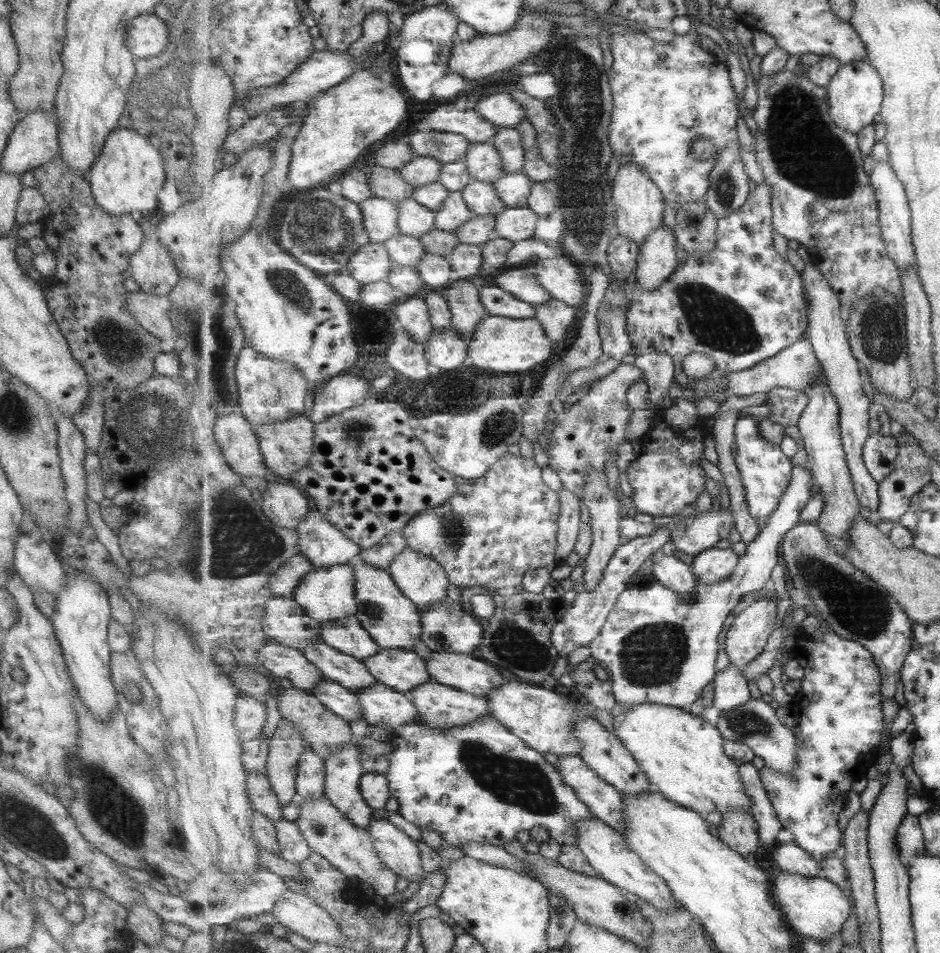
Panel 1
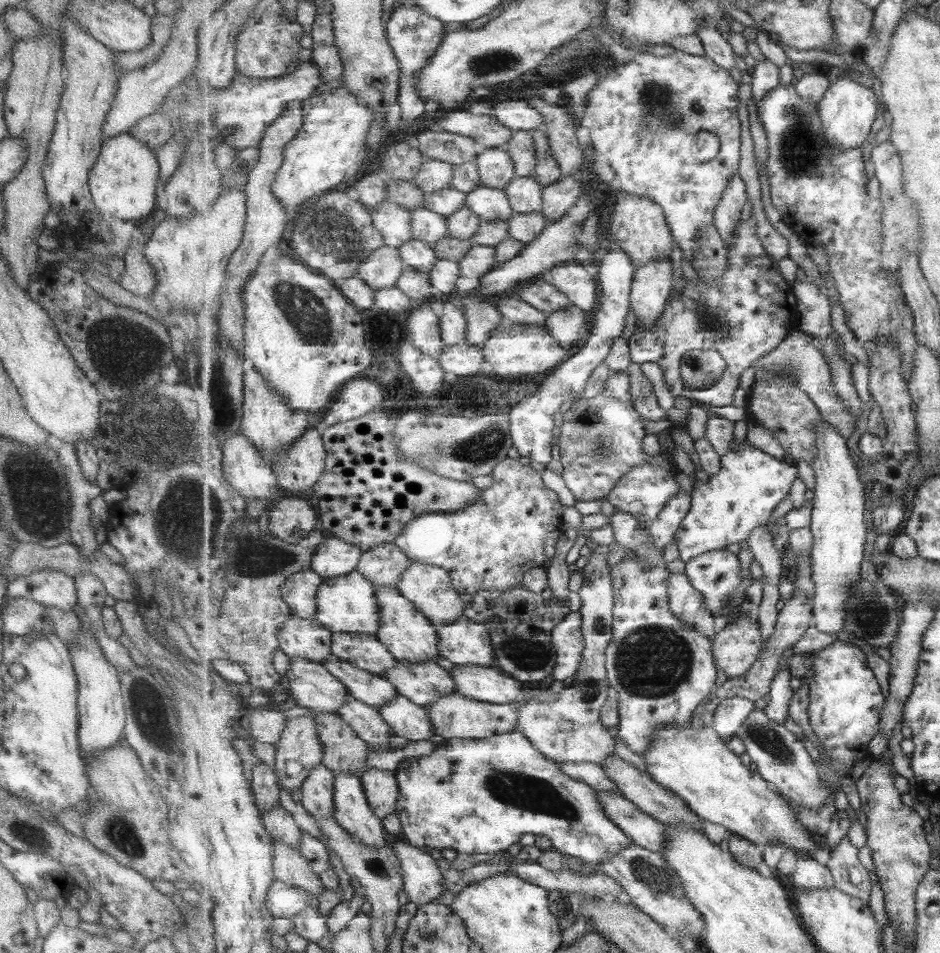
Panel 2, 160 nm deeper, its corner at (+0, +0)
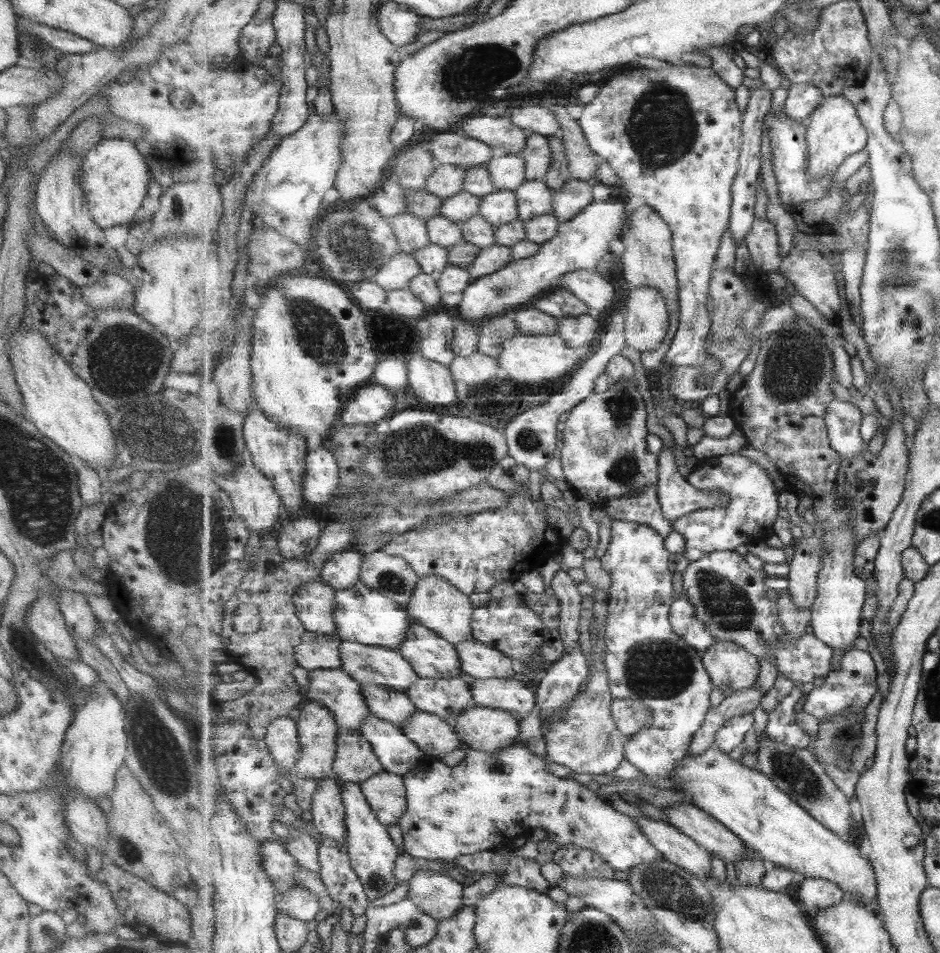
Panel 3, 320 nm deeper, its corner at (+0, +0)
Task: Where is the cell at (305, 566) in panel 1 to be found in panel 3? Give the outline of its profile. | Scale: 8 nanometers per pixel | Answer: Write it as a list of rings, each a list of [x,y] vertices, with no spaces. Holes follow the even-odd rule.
[[[323,580],[298,588],[293,602],[297,608],[297,616],[305,625],[306,631],[340,638],[335,622],[336,591],[336,588]]]

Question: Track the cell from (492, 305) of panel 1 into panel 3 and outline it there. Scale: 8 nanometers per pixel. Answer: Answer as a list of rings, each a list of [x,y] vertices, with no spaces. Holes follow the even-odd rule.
[[[527,306],[523,309],[517,309],[512,315],[517,321],[519,332],[529,336],[549,336],[558,334],[558,318],[545,314],[533,306]]]

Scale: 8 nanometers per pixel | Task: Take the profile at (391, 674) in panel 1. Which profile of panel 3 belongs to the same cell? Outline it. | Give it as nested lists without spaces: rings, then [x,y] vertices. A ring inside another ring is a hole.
[[[421,679],[407,694],[417,705],[419,711],[436,714],[453,723],[464,710],[475,705],[472,689],[465,680]]]

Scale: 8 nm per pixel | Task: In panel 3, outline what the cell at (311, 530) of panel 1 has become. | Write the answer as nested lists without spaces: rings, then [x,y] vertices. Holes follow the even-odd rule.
[[[345,550],[329,559],[322,580],[336,590],[351,588],[361,579],[364,557],[357,550]]]

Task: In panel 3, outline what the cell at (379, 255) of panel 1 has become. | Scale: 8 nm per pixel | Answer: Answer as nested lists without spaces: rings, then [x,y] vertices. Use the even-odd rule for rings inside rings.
[[[401,251],[393,254],[373,280],[385,290],[403,290],[409,289],[411,281],[419,274],[422,274],[422,270],[415,256]]]

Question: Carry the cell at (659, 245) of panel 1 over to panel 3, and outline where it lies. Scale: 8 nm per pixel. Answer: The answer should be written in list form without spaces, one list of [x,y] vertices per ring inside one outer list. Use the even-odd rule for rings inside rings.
[[[652,286],[630,287],[626,312],[626,346],[641,354],[657,350],[669,336],[668,303]]]

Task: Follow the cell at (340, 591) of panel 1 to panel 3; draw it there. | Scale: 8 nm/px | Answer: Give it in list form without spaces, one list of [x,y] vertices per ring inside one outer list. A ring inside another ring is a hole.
[[[361,579],[351,588],[337,590],[335,596],[335,622],[339,628],[338,636],[345,641],[389,648],[399,651],[401,643],[407,641],[411,627],[408,612],[384,593],[369,588]]]

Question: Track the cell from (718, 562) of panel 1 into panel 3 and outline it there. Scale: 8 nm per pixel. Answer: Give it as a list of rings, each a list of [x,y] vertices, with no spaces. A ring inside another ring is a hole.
[[[715,551],[705,555],[701,560],[689,563],[683,572],[683,587],[689,601],[695,605],[696,616],[703,622],[705,629],[715,641],[721,643],[727,641],[743,646],[753,653],[760,661],[772,654],[779,673],[790,681],[799,683],[812,683],[817,678],[826,679],[833,670],[831,658],[833,648],[829,647],[823,640],[819,640],[814,634],[804,633],[798,640],[791,640],[781,624],[779,618],[779,598],[781,591],[769,588],[765,584],[766,574],[763,569],[751,568],[747,560],[736,551]]]

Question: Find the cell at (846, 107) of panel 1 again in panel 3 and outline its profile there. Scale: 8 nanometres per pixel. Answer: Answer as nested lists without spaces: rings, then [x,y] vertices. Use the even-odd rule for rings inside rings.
[[[830,96],[815,109],[808,121],[809,168],[808,175],[822,178],[834,174],[845,160],[862,152],[869,142],[869,134],[861,121],[856,105],[847,96]]]

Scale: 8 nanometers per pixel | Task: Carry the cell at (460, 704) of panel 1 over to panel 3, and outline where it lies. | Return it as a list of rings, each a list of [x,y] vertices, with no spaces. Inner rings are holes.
[[[470,706],[453,724],[457,736],[470,749],[499,753],[519,745],[519,721],[512,712],[500,708]]]

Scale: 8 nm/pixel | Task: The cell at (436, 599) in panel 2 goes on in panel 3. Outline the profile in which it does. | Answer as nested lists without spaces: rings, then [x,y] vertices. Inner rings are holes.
[[[433,575],[420,578],[415,595],[406,611],[415,621],[419,621],[421,625],[432,629],[439,637],[456,646],[465,641],[473,641],[474,610],[471,598],[462,593],[461,589],[440,576]]]

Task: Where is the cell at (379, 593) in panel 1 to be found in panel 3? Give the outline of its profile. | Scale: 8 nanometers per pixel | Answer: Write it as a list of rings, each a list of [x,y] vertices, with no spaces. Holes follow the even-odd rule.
[[[409,616],[411,627],[399,652],[421,679],[457,679],[461,676],[461,657],[456,646],[439,637],[432,629]]]

